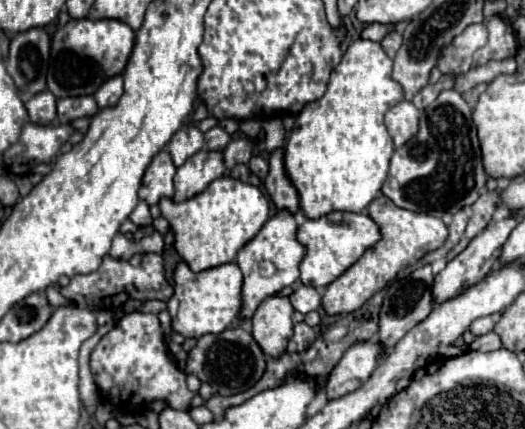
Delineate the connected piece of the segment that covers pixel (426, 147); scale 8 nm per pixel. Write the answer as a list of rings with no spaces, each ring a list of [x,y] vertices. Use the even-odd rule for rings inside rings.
[[[456,89],[442,91],[436,101],[424,109],[420,117],[420,131],[406,145],[394,151],[390,159],[390,177],[396,179],[396,183],[384,183],[382,193],[392,199],[394,205],[408,211],[428,215],[434,215],[438,211],[456,213],[462,207],[472,205],[480,197],[480,189],[482,185],[486,185],[486,171],[482,171],[482,155],[476,137],[476,127],[472,123],[472,111]]]

